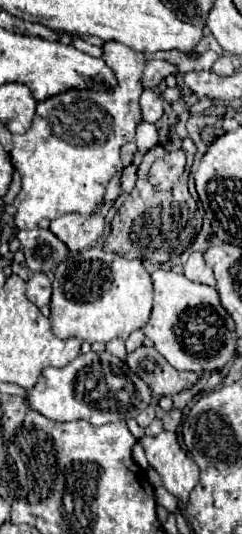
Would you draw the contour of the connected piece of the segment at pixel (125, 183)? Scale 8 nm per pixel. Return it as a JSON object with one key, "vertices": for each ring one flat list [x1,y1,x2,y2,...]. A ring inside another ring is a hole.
{"vertices":[[131,164,124,167,124,176,122,176,122,190,124,192,130,192,134,188,137,180,138,166]]}

